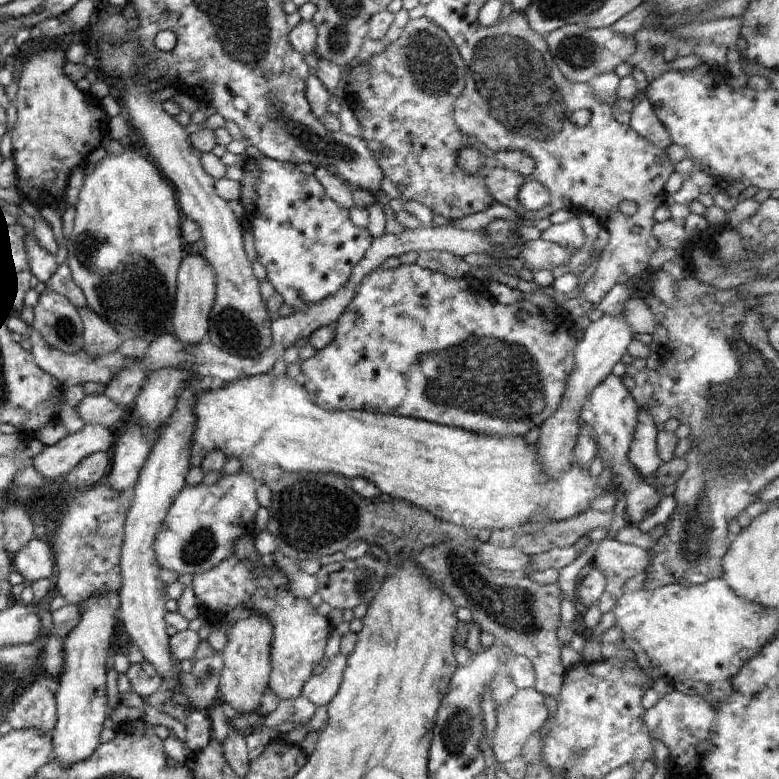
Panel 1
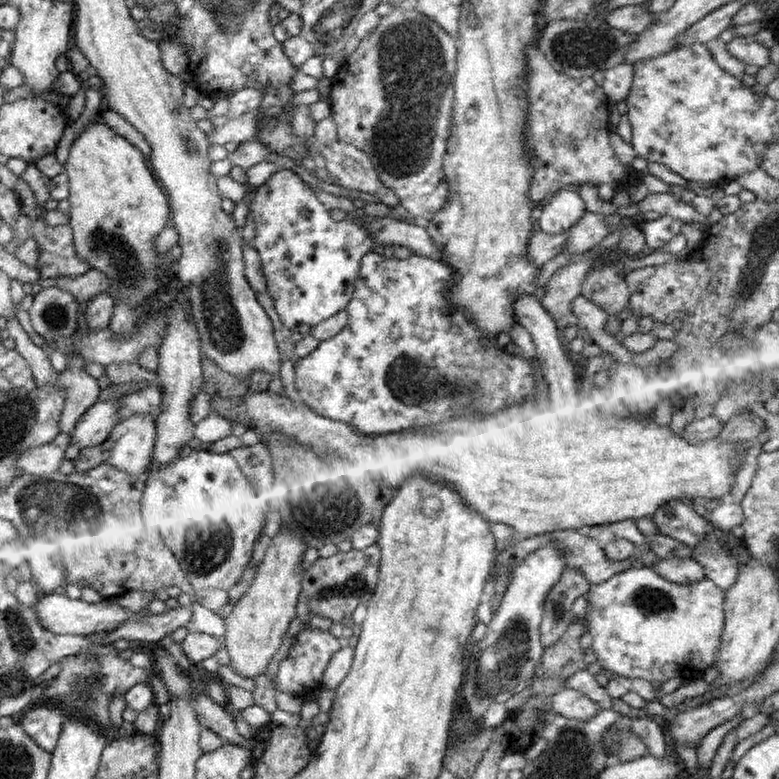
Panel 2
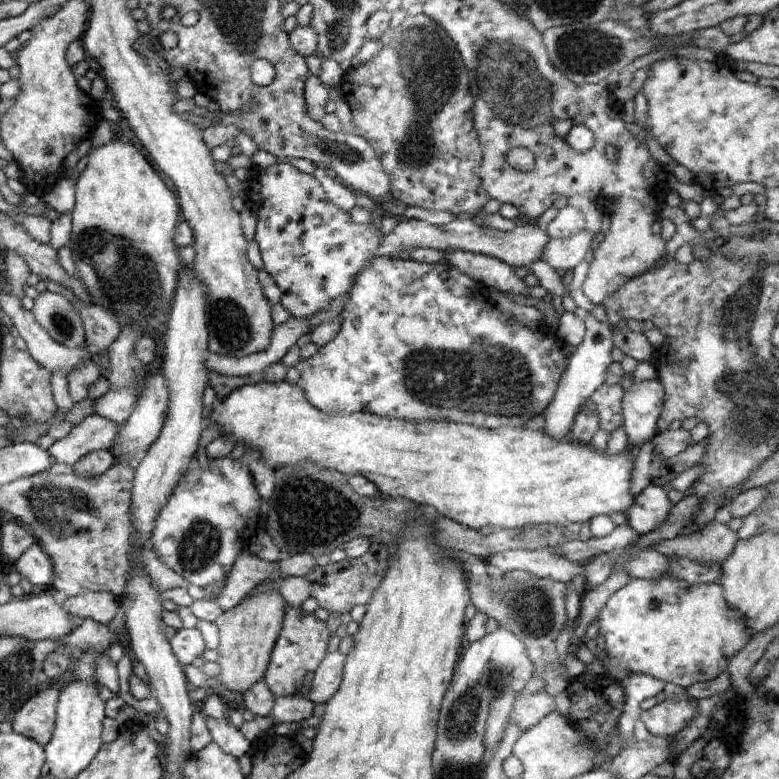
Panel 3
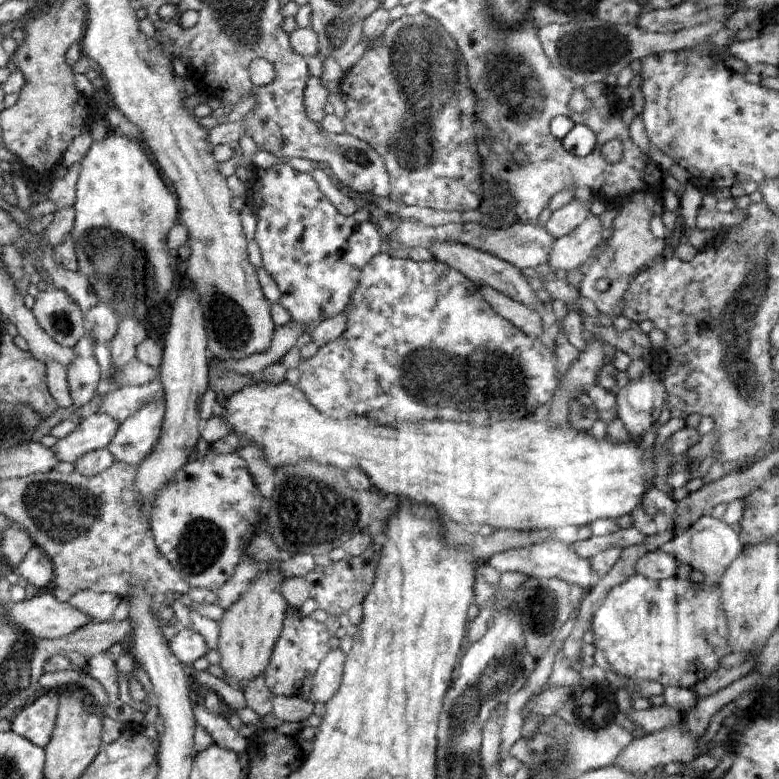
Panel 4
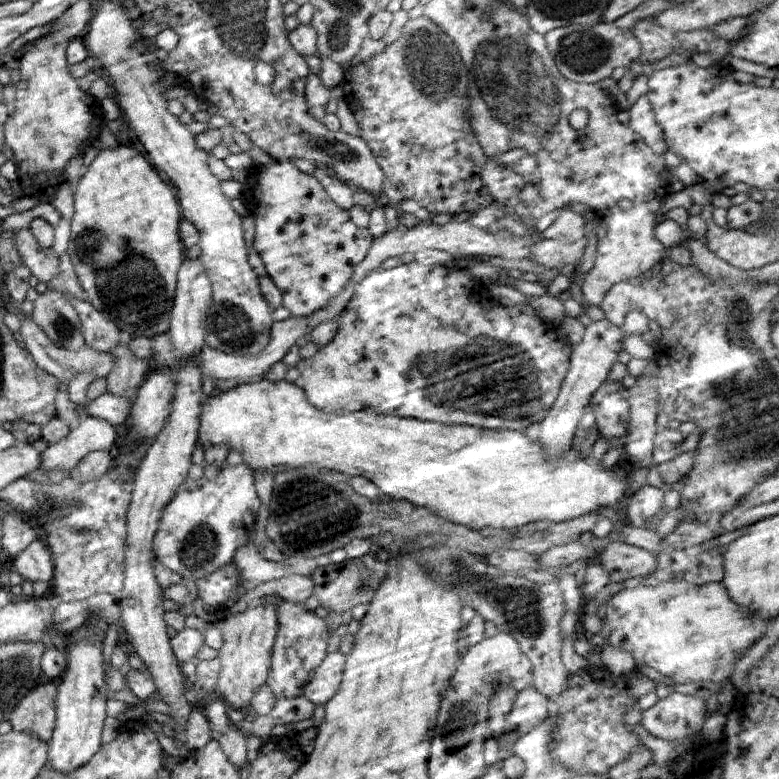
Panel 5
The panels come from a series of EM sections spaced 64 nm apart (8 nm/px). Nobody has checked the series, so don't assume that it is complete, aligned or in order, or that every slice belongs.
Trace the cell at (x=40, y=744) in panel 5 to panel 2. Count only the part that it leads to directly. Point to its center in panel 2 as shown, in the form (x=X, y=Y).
(x=8, y=767)

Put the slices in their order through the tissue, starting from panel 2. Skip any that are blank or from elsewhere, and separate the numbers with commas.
2, 4, 3, 5, 1

